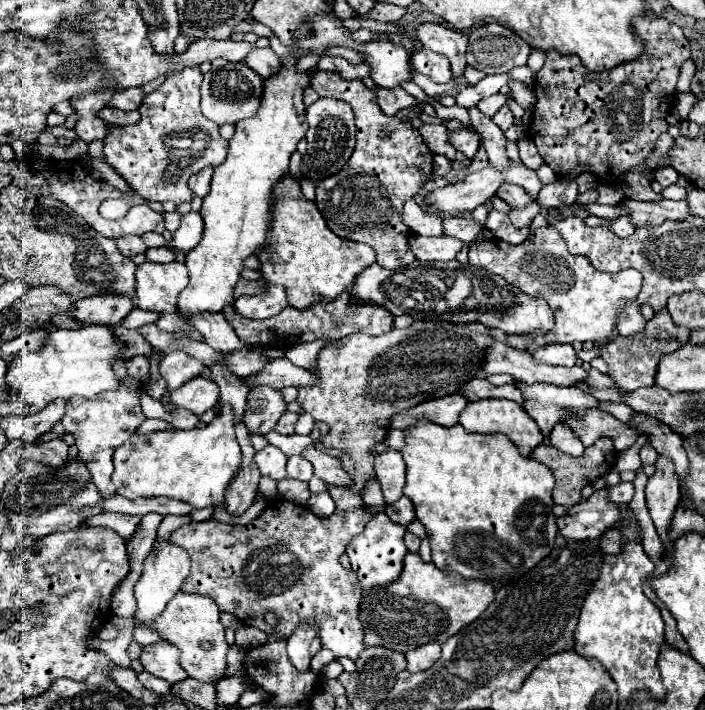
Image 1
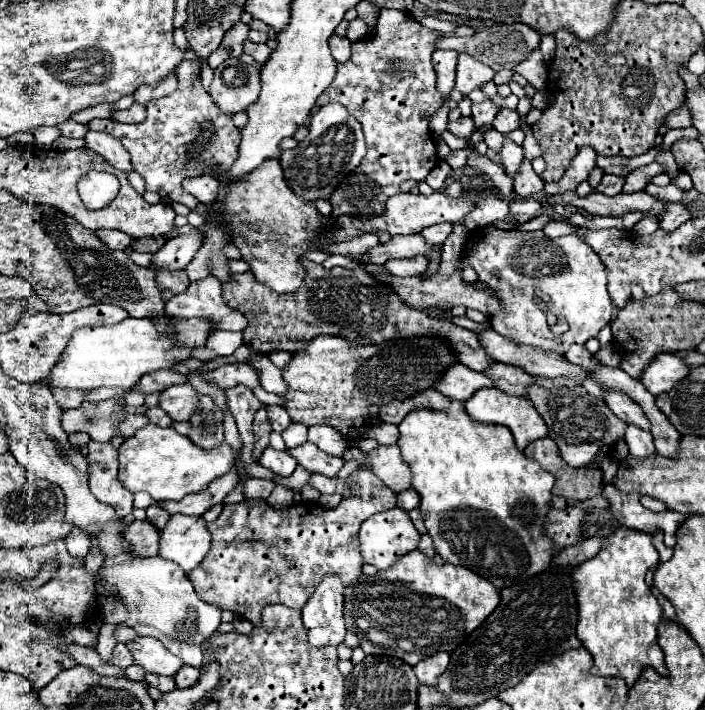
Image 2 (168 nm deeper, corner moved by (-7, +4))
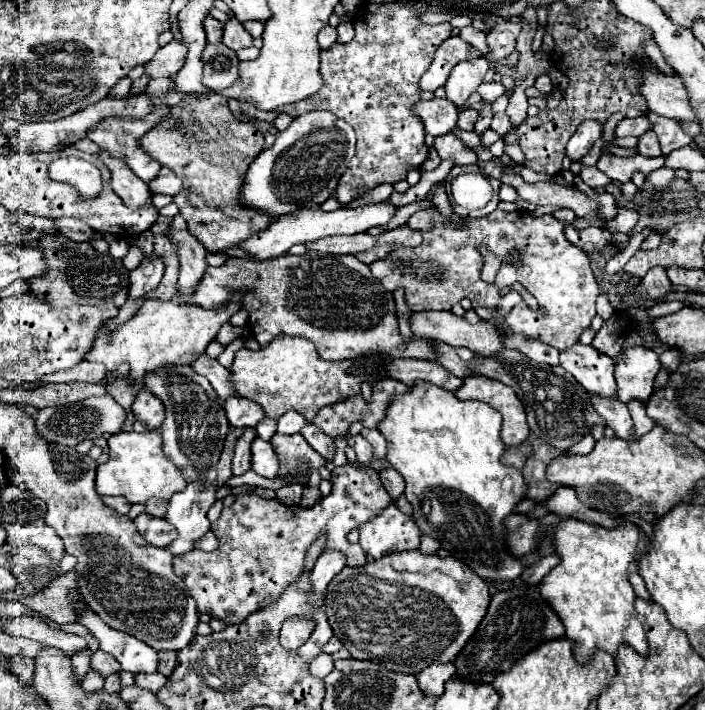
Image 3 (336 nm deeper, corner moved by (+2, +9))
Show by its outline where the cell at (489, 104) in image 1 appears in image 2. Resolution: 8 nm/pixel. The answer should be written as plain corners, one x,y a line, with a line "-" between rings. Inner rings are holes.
491,99
481,101
481,103
473,103
471,109
473,109
475,127
479,127
479,125
491,125
493,119
495,119
495,115
499,113
499,107

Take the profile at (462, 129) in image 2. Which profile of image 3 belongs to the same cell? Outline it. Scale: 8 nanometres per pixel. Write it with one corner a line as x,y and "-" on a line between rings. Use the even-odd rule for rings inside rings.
432,98
428,102
420,100
414,104
412,112
424,124
426,134
432,134
432,136
448,134
456,126
456,118
458,118
456,106
446,98

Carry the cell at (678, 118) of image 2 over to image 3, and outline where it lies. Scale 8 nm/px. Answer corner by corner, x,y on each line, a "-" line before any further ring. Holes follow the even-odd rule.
636,116
636,118
624,118
616,130
614,136
616,138
626,138
626,136
642,136
646,130
650,130
650,122
644,116

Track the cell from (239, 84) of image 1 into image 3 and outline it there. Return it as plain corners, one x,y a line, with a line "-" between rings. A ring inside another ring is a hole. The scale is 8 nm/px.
206,44
202,52
204,62
204,86
220,92
234,84
238,78
236,52
224,44

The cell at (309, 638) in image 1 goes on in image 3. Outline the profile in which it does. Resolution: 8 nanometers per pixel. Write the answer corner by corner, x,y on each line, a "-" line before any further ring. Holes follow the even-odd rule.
324,550
320,558
316,560
316,566
310,574
312,580
312,594
310,594
310,604
314,608
322,606
322,598
326,592
326,586
330,580
346,566
346,556
342,556
340,550

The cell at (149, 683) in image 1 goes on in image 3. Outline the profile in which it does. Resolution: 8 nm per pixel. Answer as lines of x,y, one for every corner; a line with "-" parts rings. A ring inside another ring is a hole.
152,672
152,674
136,674
136,680
134,684
140,686
140,688
146,688
150,692
158,692
164,684
166,684
166,676
164,674
158,674
158,672

